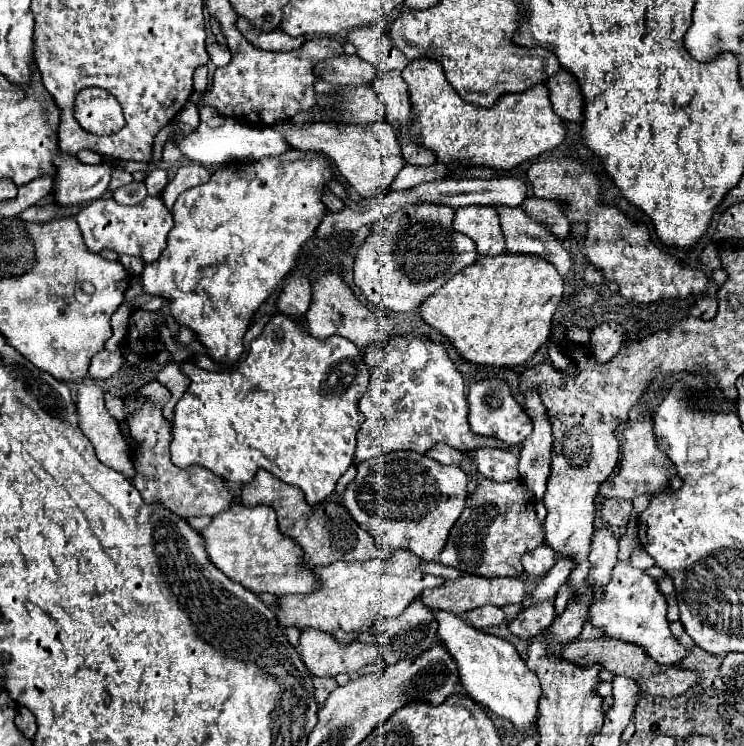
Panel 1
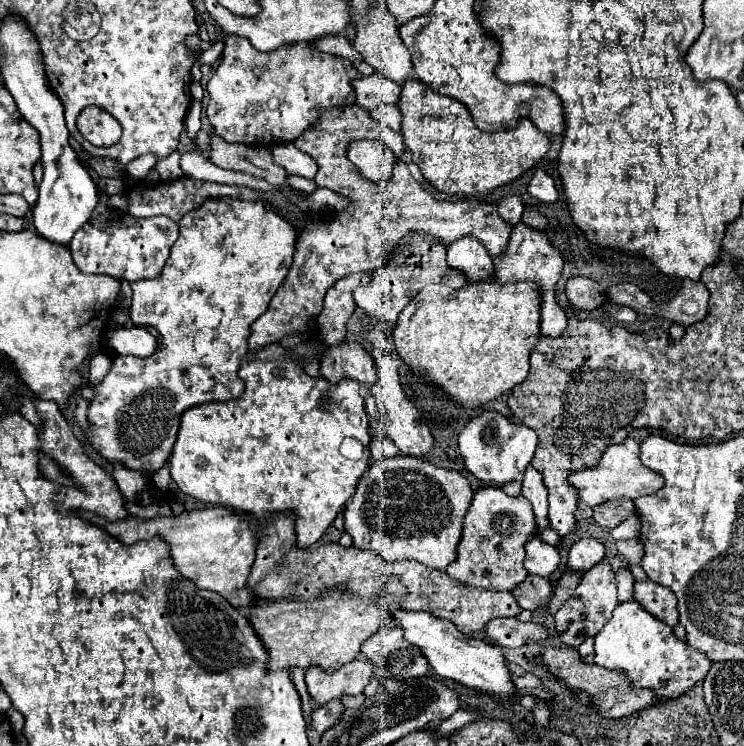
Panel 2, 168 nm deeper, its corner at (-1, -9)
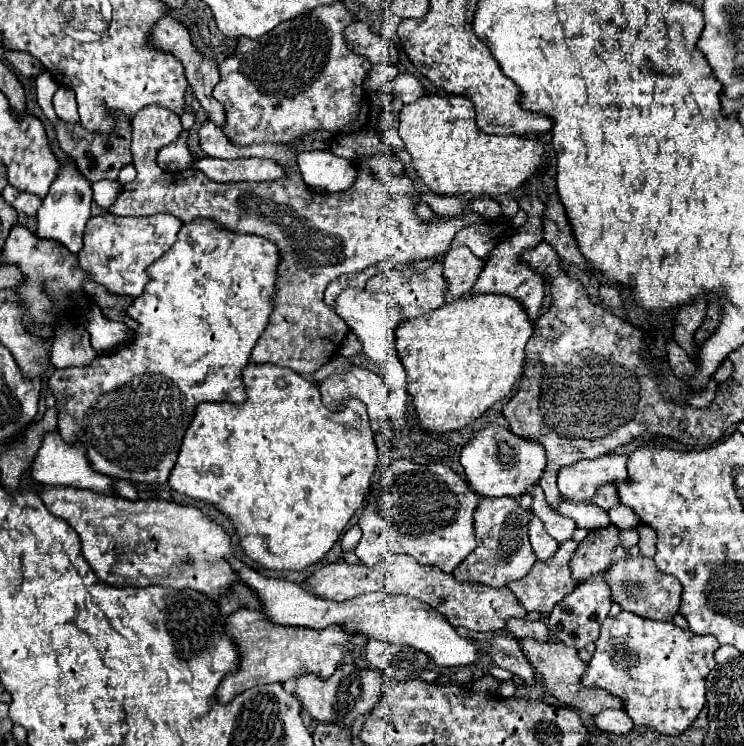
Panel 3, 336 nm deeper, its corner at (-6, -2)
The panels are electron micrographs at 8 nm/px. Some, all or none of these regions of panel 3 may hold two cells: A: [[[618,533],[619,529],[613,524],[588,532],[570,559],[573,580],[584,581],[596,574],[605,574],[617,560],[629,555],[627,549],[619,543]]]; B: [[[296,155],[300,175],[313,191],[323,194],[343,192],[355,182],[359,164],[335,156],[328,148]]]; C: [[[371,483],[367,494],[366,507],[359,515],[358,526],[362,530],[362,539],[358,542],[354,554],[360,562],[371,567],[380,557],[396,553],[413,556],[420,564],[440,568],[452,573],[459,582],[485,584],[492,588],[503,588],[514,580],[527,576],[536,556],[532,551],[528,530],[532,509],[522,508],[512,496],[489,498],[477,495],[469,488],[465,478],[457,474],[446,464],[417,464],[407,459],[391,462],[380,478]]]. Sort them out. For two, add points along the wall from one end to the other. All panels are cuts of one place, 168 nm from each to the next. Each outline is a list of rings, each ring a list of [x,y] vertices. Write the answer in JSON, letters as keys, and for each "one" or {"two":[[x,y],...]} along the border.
{"A":"one","B":"one","C":{"two":[[480,496],[472,521],[475,546],[452,572]]}}

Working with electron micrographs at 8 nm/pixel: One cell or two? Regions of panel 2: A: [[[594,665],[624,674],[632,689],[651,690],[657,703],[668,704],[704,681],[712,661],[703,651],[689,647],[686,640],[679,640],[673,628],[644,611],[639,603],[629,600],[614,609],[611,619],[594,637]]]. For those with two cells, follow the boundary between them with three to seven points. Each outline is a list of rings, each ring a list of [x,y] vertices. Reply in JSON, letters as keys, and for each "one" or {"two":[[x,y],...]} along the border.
{"A":"one"}

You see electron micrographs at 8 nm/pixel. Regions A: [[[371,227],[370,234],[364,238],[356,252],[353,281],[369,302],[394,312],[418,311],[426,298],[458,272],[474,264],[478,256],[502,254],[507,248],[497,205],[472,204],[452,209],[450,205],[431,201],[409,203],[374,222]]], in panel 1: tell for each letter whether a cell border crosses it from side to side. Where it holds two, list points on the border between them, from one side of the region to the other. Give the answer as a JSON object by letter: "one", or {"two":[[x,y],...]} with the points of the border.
{"A":{"two":[[455,209],[451,225],[461,233],[465,233],[475,243],[477,251],[481,254]]}}

